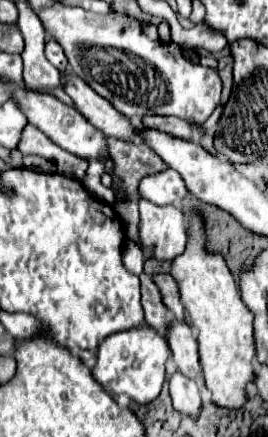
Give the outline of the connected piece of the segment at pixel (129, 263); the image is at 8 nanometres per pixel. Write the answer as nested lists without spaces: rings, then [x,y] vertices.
[[[128,240],[124,252],[126,252],[124,254],[124,266],[130,268],[130,272],[134,272],[134,274],[142,274],[142,270],[144,270],[144,254],[142,254],[142,250],[134,250],[134,242]]]

